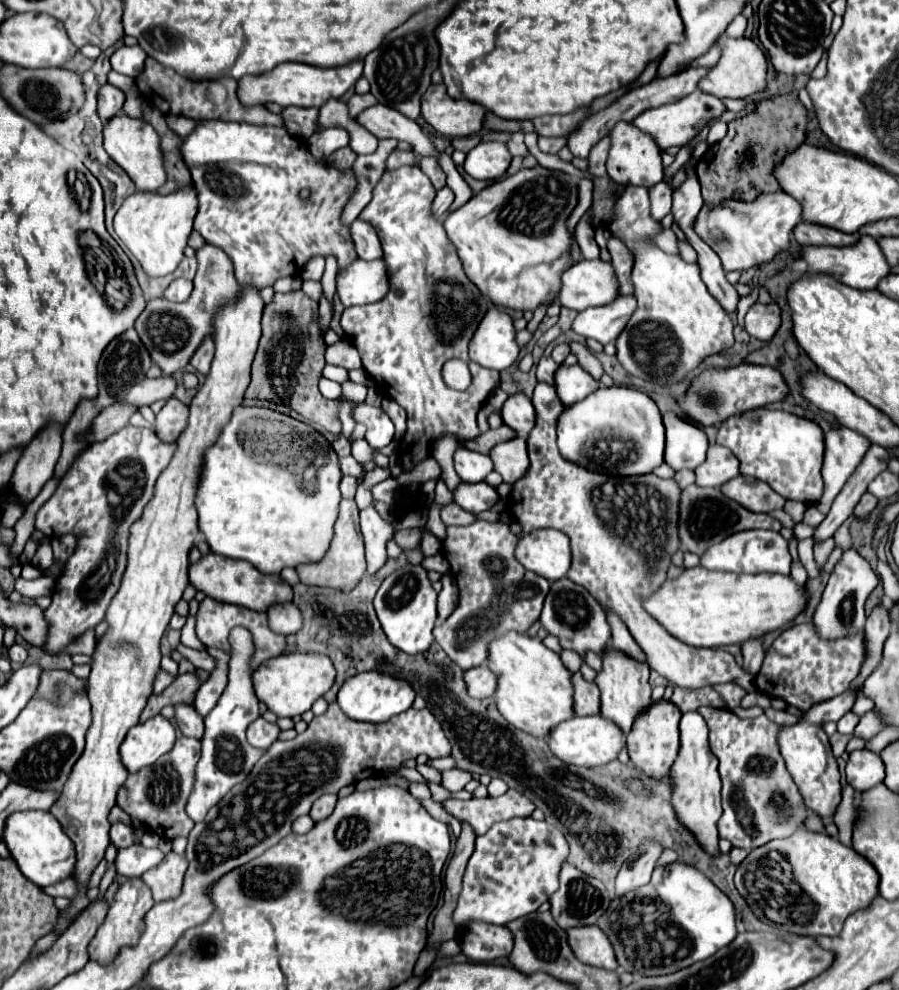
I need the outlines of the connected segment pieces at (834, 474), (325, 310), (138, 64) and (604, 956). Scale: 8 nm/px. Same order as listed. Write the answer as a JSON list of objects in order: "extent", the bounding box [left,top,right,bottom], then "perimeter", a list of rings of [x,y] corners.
[{"extent":[815,425,871,515],"perimeter":[[[843,425],[831,429],[825,435],[825,463],[823,463],[823,479],[825,479],[825,493],[815,503],[815,507],[827,515],[835,495],[841,491],[845,481],[861,463],[863,455],[871,447],[871,441],[857,431],[851,431]]]},{"extent":[319,297,331,331],"perimeter":[[[321,297],[321,301],[319,301],[319,329],[327,331],[329,321],[331,321],[331,305],[325,297]]]},{"extent":[111,45,147,77],"perimeter":[[[137,45],[135,47],[119,47],[113,55],[111,55],[111,67],[121,73],[121,75],[127,75],[127,77],[137,77],[141,71],[143,71],[143,63],[145,63],[147,55],[143,53],[143,49],[139,49]]]},{"extent":[567,925,619,971],"perimeter":[[[597,925],[567,929],[567,939],[575,957],[579,957],[579,961],[583,961],[585,965],[601,967],[607,971],[619,967],[607,935],[601,929],[597,929]]]}]

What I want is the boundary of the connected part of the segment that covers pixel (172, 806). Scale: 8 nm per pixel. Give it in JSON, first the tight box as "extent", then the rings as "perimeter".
{"extent":[117,739,201,839],"perimeter":[[[177,739],[169,753],[159,757],[153,765],[139,769],[139,773],[129,775],[117,793],[117,805],[163,839],[187,837],[193,829],[193,821],[187,817],[185,805],[195,779],[195,761],[199,761],[199,749],[201,743],[197,739]]]}

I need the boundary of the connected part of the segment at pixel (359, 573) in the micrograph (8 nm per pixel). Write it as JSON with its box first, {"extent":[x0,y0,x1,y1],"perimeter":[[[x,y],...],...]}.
{"extent":[297,499,365,593],"perimeter":[[[353,499],[341,501],[339,519],[335,523],[335,537],[333,537],[329,553],[323,557],[323,561],[299,565],[297,573],[299,573],[301,583],[305,583],[305,585],[339,589],[343,593],[349,593],[361,581],[361,577],[365,575],[365,547],[363,547],[363,535],[359,531],[359,509]]]}

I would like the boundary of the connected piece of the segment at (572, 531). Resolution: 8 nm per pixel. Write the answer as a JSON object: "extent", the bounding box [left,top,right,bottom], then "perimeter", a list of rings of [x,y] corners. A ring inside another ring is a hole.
{"extent":[509,383,755,691],"perimeter":[[[537,383],[533,393],[535,427],[527,437],[531,467],[529,473],[513,485],[509,509],[523,525],[523,533],[551,527],[569,535],[571,539],[571,569],[567,577],[583,585],[603,607],[615,611],[629,627],[633,639],[645,653],[645,663],[673,685],[685,689],[701,689],[715,683],[735,679],[745,691],[755,691],[753,675],[745,673],[723,649],[699,649],[679,643],[663,629],[645,609],[643,597],[649,597],[667,579],[673,553],[679,549],[679,493],[675,479],[661,479],[653,473],[639,477],[611,477],[591,473],[559,455],[555,443],[557,417],[563,411],[555,389],[547,383]],[[605,485],[619,485],[619,535],[601,519],[603,511],[615,511],[615,503],[605,501]],[[649,541],[649,547],[647,547]],[[649,553],[649,559],[645,557]]]}

